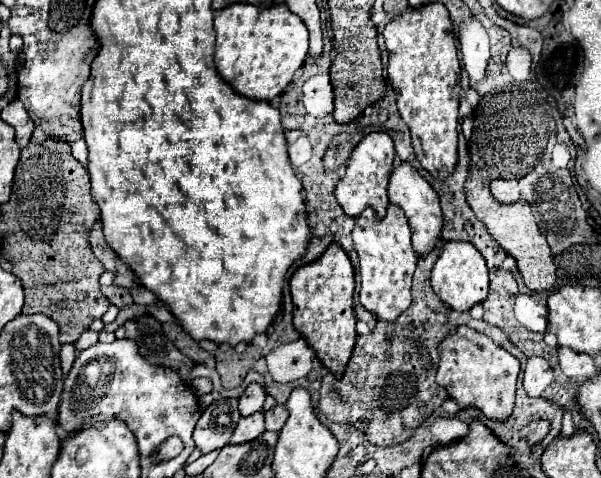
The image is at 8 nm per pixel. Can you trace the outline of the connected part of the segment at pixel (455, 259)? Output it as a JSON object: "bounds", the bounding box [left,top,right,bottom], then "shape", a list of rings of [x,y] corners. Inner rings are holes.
{"bounds":[432,242,488,312],"shape":[[[444,242],[442,252],[432,268],[432,288],[452,310],[466,312],[476,302],[482,302],[488,294],[488,268],[484,256],[472,248],[472,244],[464,242]]]}

